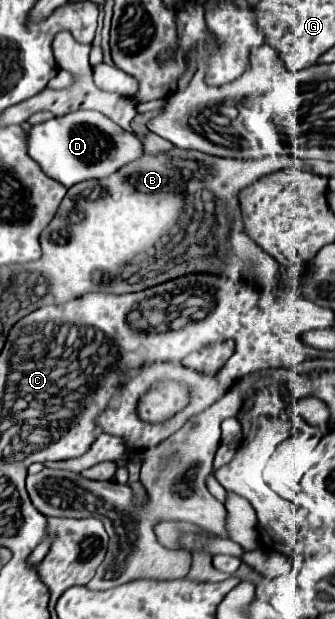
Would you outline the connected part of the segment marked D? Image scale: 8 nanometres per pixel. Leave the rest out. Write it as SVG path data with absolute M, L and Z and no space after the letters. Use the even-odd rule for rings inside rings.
M79 110L31 126L27 132L27 154L47 176L61 182L65 188L71 188L83 180L105 178L127 162L137 160L143 154L143 142L139 136L131 136L121 130L101 112Z

